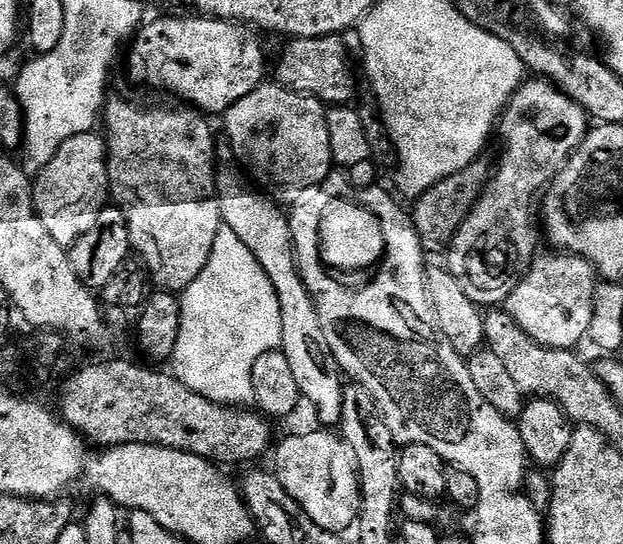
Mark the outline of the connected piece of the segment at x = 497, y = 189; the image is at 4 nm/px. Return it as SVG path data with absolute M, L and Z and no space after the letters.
M526 79L514 92L496 126L497 136L502 136L502 158L498 165L496 161L496 168L491 172L482 198L476 203L468 219L464 219L448 250L449 271L456 275L460 287L464 287L464 295L468 295L472 303L479 307L501 306L508 295L512 295L523 275L530 270L530 262L539 252L540 229L536 224L536 210L539 208L540 198L555 175L566 166L566 160L580 147L591 125L592 122L583 109L572 103L568 95L564 95L549 81Z

